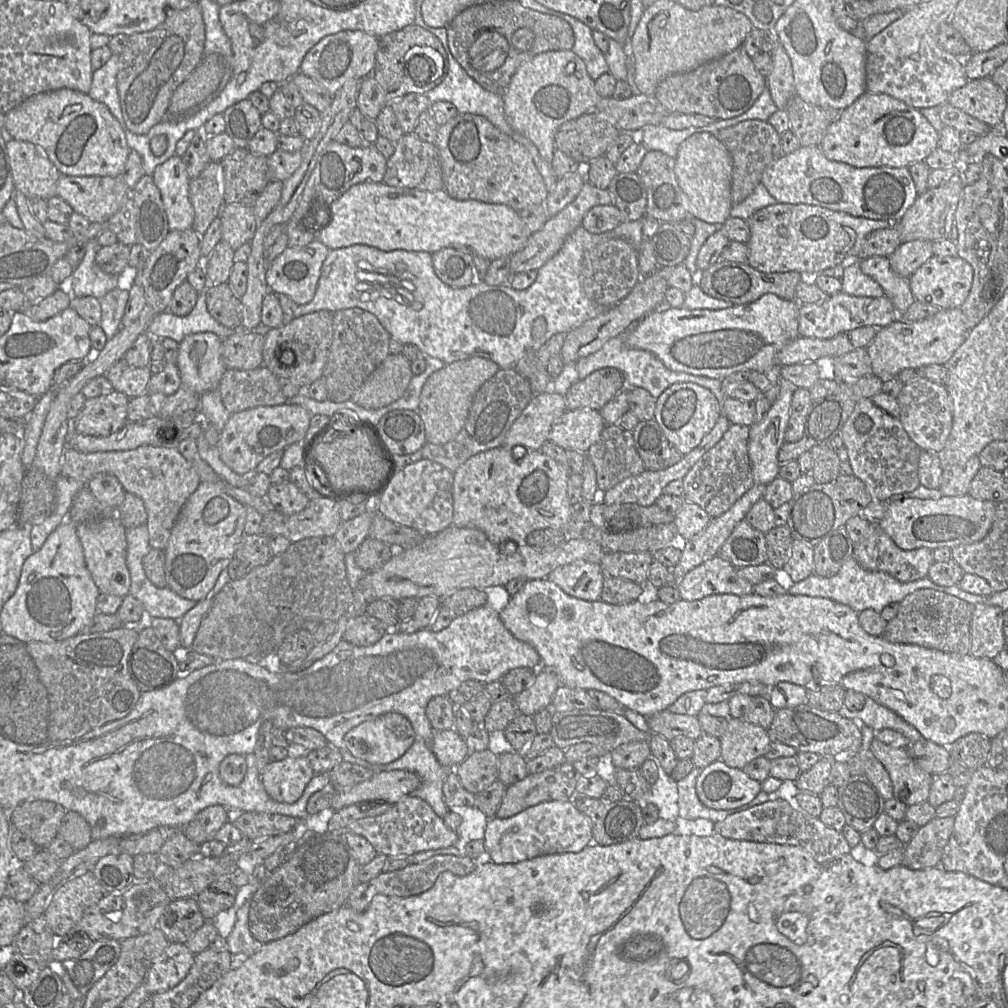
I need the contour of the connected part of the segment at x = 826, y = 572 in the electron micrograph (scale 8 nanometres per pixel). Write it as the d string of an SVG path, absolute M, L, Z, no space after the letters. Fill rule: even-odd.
M845 527L835 530L814 548L814 572L804 580L794 583L788 590L792 595L823 597L849 606L857 613L872 609L881 613L892 602L900 603L907 595L921 588L934 589L954 595L972 605L987 601L989 596L971 594L959 586L940 586L927 576L912 582L900 582L885 572L874 572L862 568L853 558L854 543Z

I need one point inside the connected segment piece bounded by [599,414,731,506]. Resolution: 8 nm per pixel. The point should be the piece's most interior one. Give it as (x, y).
(643, 489)

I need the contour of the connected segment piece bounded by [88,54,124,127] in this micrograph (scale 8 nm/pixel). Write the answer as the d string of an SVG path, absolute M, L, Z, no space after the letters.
M119 55L111 58L98 70L93 71L92 84L88 96L109 109L112 115L124 127L117 90L117 73L119 70Z

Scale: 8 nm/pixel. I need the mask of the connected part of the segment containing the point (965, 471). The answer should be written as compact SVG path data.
M973 456L962 464L944 467L939 491L943 496L959 497L968 494L970 484L981 467L978 456Z

